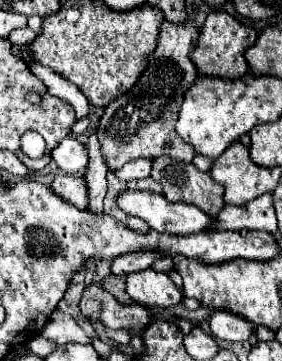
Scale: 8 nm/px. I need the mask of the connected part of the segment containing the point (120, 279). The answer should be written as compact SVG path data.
M109 274L107 278L101 280L101 288L107 290L111 296L115 296L117 302L121 302L121 304L125 304L125 306L131 306L131 304L133 304L131 296L125 292L125 276L123 276L123 274L121 274L121 276Z

